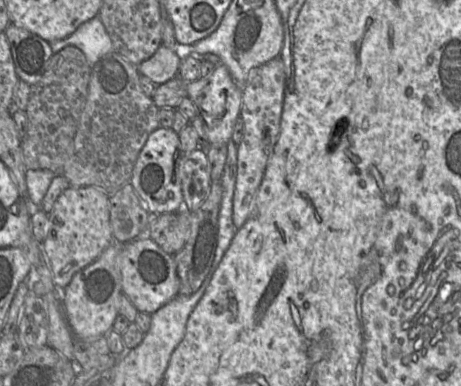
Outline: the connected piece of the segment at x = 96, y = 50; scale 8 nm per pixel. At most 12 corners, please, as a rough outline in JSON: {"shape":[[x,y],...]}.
{"shape":[[99,17],[50,43],[77,47],[91,66],[114,51]]}

